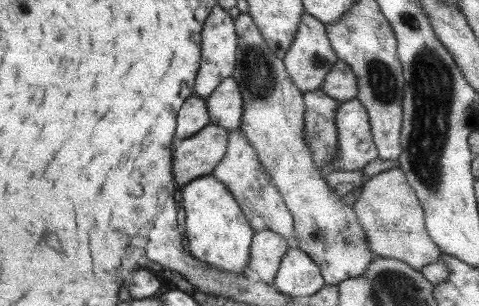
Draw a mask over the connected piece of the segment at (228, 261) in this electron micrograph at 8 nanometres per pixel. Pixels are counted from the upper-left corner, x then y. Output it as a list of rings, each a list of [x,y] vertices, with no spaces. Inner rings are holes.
[[[206,175],[182,187],[186,212],[186,238],[194,258],[210,263],[221,271],[243,273],[248,266],[255,231],[229,188],[214,175]]]

